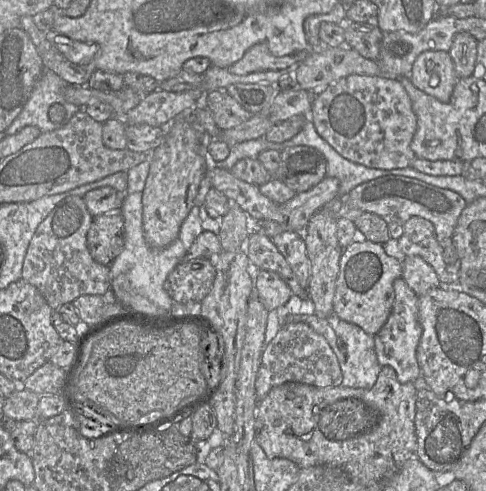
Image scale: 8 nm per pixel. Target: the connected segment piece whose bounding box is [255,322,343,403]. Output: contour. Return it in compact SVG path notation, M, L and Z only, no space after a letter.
M292 322L284 325L264 348L255 383L256 395L259 403L273 387L286 382L336 387L342 385L342 380L338 359L327 340L306 323Z

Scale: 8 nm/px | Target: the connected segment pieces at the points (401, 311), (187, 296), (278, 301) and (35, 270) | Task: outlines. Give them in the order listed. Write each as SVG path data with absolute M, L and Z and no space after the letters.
M401 277L394 280L393 288L395 294L394 304L387 321L373 336L374 349L376 358L381 366L393 368L400 383L412 383L421 376L416 356L422 334L418 311L419 297Z
M195 258L179 263L164 284L174 302L201 302L211 291L216 269L209 258Z
M259 270L256 292L268 311L284 305L293 295L286 282L277 273L268 270Z
M68 196L60 201L37 227L28 246L22 267L21 279L36 287L52 310L72 303L83 295L103 296L110 289L109 266L97 263L87 247L87 233L93 221L83 197Z

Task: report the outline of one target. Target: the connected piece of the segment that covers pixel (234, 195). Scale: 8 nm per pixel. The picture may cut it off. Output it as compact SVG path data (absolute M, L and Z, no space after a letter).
M208 168L205 176L209 178L214 189L224 194L254 219L285 223L279 204L262 195L258 186L239 180L230 171L222 168Z

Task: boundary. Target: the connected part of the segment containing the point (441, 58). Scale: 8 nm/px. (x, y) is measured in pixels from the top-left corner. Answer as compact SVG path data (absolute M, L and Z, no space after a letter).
M425 51L415 60L411 82L440 102L449 102L458 81L453 60L446 51Z

